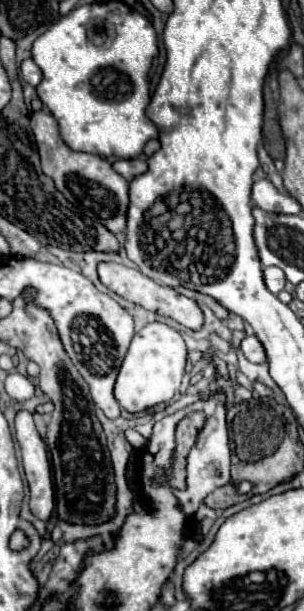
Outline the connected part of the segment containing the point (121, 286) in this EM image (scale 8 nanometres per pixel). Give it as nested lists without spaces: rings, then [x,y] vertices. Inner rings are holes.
[[[108,261],[108,263],[98,263],[98,277],[100,277],[100,281],[110,291],[114,291],[116,295],[120,295],[122,299],[126,299],[130,303],[136,303],[136,305],[140,305],[140,307],[144,307],[144,309],[148,309],[152,313],[158,313],[162,317],[170,317],[170,319],[178,321],[182,327],[186,327],[186,329],[198,331],[202,327],[204,315],[202,315],[200,307],[196,305],[196,301],[192,301],[192,299],[176,293],[172,287],[154,283],[150,277],[142,275],[138,269],[132,269],[132,267],[126,267],[126,265]]]

